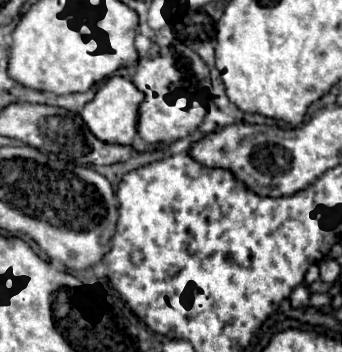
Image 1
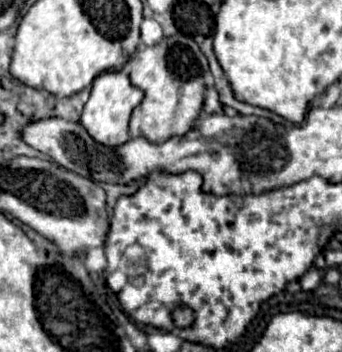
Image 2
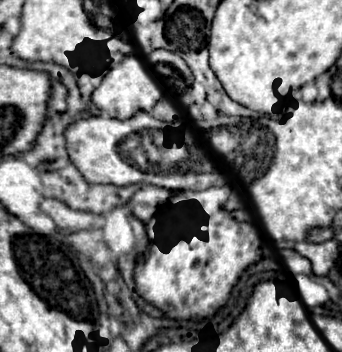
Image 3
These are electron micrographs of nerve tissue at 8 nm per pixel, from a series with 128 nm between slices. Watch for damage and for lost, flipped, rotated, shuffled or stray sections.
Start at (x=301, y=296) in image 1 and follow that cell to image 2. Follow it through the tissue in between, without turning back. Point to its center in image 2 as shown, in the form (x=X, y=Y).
(x=309, y=282)

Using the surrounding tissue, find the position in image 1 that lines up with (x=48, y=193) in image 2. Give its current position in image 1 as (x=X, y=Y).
(x=43, y=195)

